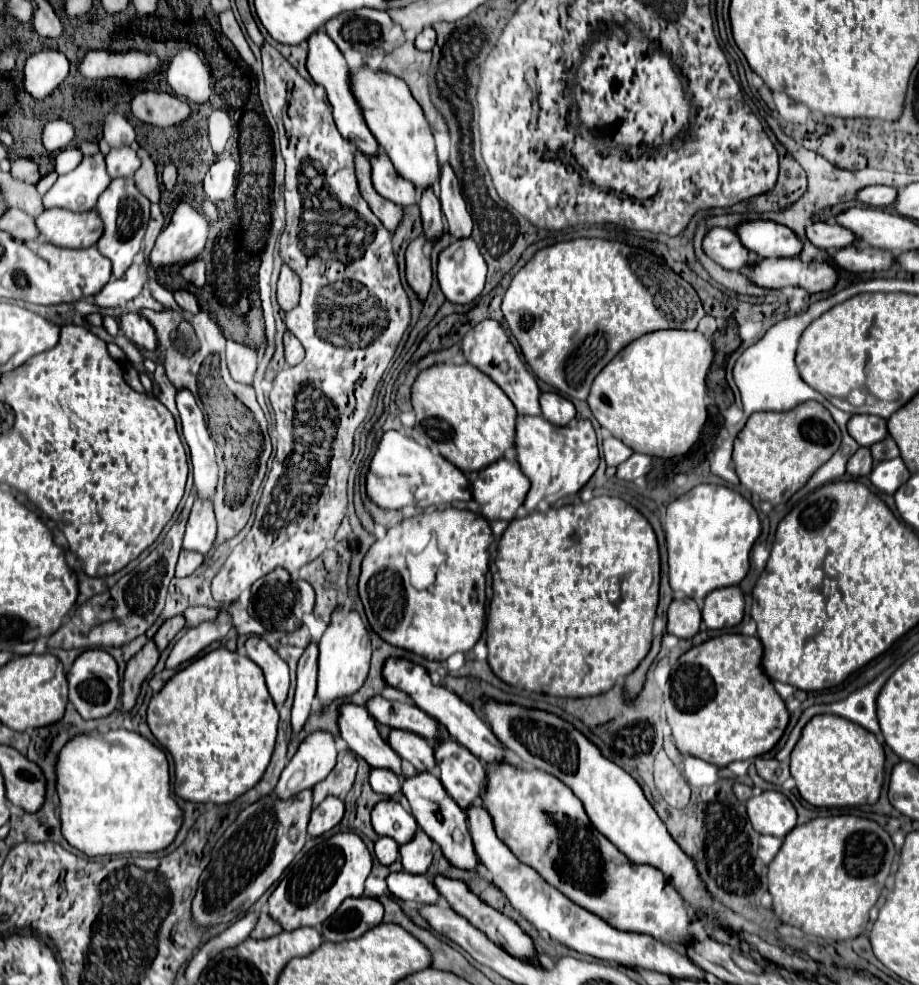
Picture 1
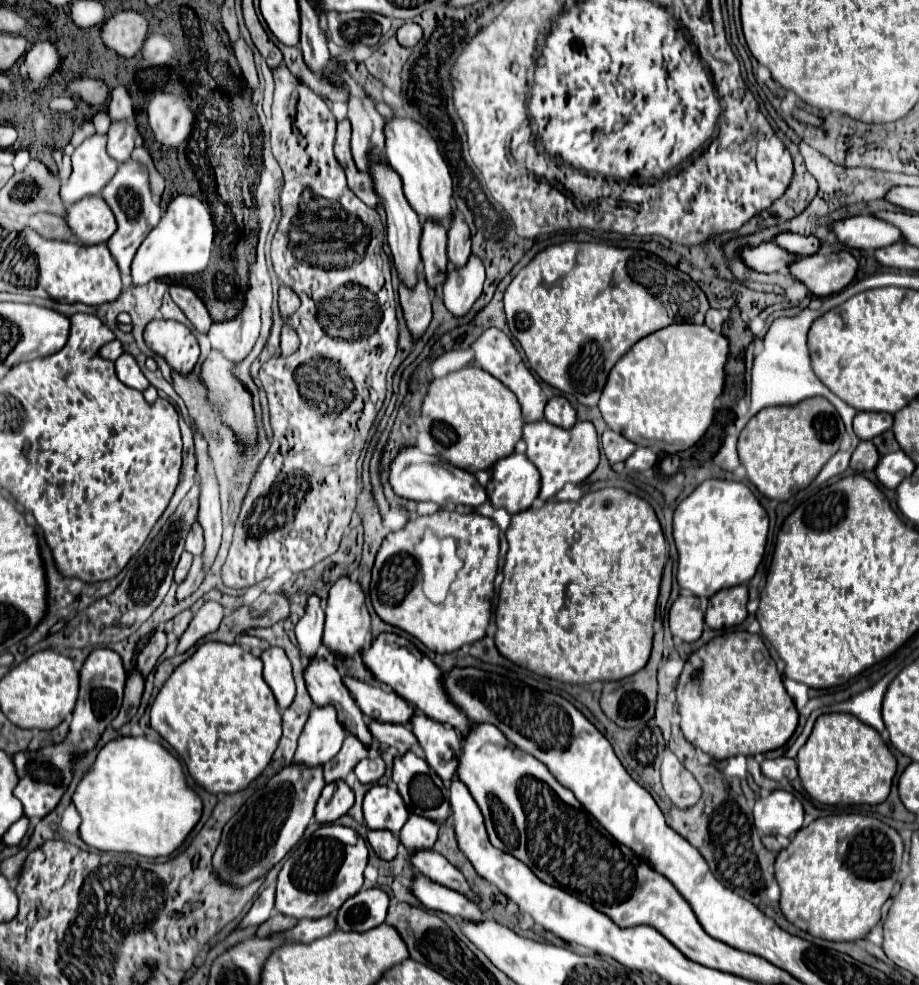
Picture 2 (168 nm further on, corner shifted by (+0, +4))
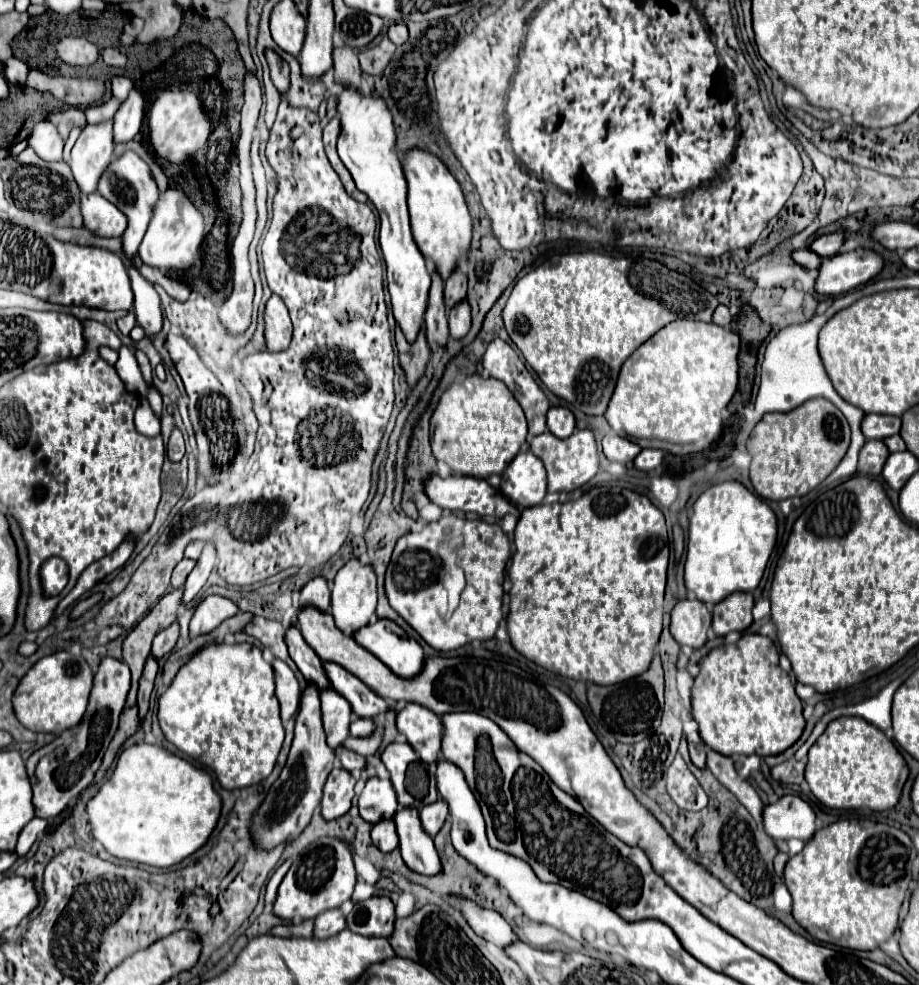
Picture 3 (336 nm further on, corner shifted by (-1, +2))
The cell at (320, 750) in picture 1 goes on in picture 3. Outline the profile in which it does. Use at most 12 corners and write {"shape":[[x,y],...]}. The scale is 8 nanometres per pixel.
{"shape":[[335,690],[321,694],[327,744],[337,750],[349,736],[351,706]]}

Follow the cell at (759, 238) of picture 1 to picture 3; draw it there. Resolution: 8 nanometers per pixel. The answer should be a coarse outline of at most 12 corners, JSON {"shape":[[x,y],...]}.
{"shape":[[823,234],[809,246],[819,258],[835,256],[843,234]]}

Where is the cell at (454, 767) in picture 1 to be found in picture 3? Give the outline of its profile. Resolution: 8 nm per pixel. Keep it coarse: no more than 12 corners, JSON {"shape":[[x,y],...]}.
{"shape":[[407,704],[397,728],[427,764],[441,758],[443,722]]}

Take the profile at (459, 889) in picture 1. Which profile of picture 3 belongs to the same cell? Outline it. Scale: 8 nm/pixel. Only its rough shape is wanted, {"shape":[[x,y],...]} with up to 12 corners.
{"shape":[[399,808],[395,826],[405,864],[423,876],[441,874],[419,810]]}

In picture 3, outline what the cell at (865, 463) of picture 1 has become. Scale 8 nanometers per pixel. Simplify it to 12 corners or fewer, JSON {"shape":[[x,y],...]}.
{"shape":[[867,440],[857,472],[879,476],[889,450],[881,440]]}

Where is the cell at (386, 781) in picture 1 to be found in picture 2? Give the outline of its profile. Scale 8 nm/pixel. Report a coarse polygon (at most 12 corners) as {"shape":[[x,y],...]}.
{"shape":[[370,756],[354,766],[362,784],[376,784],[384,774],[380,756]]}

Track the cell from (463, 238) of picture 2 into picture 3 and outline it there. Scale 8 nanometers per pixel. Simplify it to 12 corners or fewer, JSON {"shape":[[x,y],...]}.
{"shape":[[455,268],[445,282],[445,306],[467,294],[467,276]]}

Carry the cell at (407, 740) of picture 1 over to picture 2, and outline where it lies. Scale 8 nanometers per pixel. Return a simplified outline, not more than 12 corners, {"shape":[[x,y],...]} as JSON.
{"shape":[[372,720],[368,730],[376,742],[394,746],[398,754],[416,744],[402,724]]}

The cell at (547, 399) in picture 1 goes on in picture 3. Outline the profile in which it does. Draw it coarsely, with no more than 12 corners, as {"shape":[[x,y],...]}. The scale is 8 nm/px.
{"shape":[[553,406],[547,412],[547,430],[567,438],[575,430],[569,408]]}

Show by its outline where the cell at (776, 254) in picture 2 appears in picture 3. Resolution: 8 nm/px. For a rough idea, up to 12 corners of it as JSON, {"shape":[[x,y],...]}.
{"shape":[[807,248],[791,252],[795,264],[819,268],[819,256]]}

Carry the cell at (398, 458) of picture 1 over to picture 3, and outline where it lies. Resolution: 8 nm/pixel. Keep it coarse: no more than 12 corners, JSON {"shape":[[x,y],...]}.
{"shape":[[429,474],[425,494],[445,510],[501,518],[519,514],[473,476]]}

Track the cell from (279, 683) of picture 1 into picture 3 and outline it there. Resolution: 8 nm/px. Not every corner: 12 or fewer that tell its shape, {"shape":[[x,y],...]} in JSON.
{"shape":[[273,658],[281,718],[299,708],[299,682],[283,660]]}

